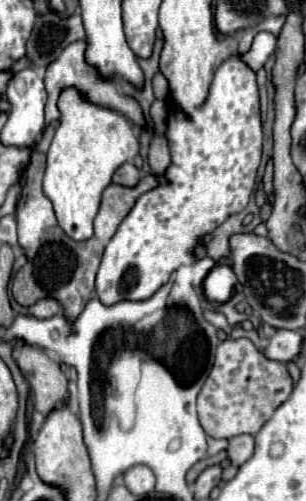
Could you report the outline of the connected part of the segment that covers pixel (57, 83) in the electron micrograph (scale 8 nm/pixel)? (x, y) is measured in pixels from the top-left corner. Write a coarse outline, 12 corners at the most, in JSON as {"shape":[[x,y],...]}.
{"shape":[[87,42],[69,44],[47,66],[45,126],[59,120],[67,86],[143,126],[141,106],[85,60]]}

